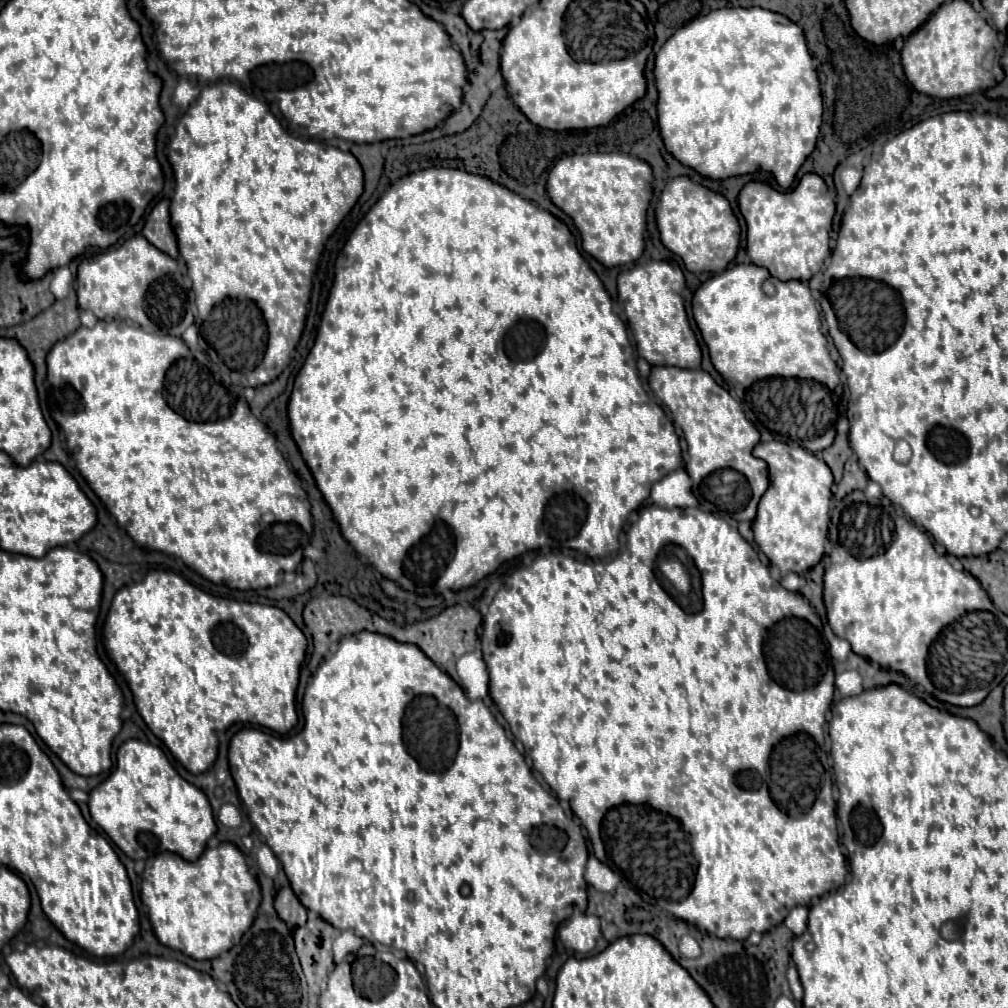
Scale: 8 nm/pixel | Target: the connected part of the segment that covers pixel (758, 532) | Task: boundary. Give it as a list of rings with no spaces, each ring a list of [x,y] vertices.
[[[778,439],[759,442],[753,454],[769,464],[771,480],[753,522],[755,542],[783,576],[787,572],[807,572],[825,554],[833,486],[831,468],[807,448],[789,446]]]

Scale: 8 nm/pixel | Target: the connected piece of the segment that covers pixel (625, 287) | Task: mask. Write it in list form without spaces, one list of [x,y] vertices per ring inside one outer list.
[[[650,260],[647,266],[637,266],[625,270],[617,278],[619,300],[625,308],[625,316],[631,324],[637,352],[651,366],[679,366],[679,368],[699,368],[701,366],[701,346],[691,330],[685,312],[685,300],[681,296],[685,288],[685,276],[679,264]]]

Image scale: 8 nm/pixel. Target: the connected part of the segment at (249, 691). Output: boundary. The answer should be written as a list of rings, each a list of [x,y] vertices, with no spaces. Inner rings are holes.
[[[153,570],[143,582],[125,586],[123,590],[119,590],[115,594],[109,614],[107,614],[107,620],[105,620],[105,626],[103,626],[103,636],[105,636],[105,648],[111,656],[111,660],[115,662],[115,666],[119,668],[119,672],[123,674],[123,678],[127,680],[133,696],[135,696],[135,706],[137,706],[139,714],[143,716],[143,720],[147,722],[151,732],[157,738],[161,738],[165,742],[165,746],[171,750],[171,754],[193,774],[205,772],[215,762],[217,746],[219,746],[217,732],[229,728],[231,724],[249,722],[249,724],[257,724],[257,726],[269,728],[279,734],[287,734],[297,724],[295,692],[297,692],[297,684],[299,684],[299,670],[301,670],[301,664],[303,664],[305,652],[307,652],[307,638],[281,608],[267,606],[267,604],[237,602],[237,600],[229,600],[229,598],[217,598],[217,596],[211,596],[211,594],[195,588],[193,584],[189,584],[175,572]]]

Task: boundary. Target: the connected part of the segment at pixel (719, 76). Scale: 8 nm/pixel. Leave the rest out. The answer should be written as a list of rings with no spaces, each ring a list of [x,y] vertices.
[[[753,6],[753,8],[719,8],[711,10],[705,16],[699,16],[691,20],[689,24],[681,26],[667,42],[665,46],[657,52],[655,56],[655,80],[657,80],[657,92],[659,92],[659,104],[657,104],[657,114],[659,114],[659,128],[663,142],[667,150],[683,164],[695,168],[701,176],[713,178],[713,180],[723,180],[731,176],[741,176],[749,174],[755,170],[765,170],[771,172],[781,188],[789,188],[795,180],[797,170],[805,162],[805,158],[813,152],[819,128],[823,122],[823,96],[821,96],[821,84],[817,70],[813,68],[813,58],[807,48],[807,40],[803,34],[803,28],[795,22],[791,22],[787,16]]]

